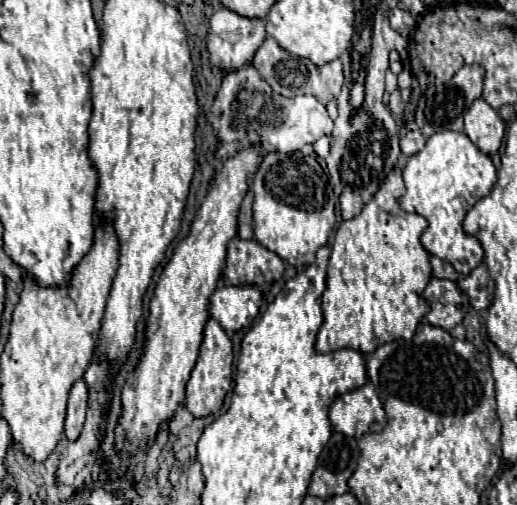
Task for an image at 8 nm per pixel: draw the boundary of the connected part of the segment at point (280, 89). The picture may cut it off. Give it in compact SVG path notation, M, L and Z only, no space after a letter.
M270 36L264 40L264 44L254 54L252 66L258 70L262 80L266 80L272 86L272 90L276 94L284 96L284 98L294 98L294 96L300 96L300 94L312 94L322 104L326 104L330 98L336 98L340 94L340 86L342 86L342 62L340 60L334 60L334 62L322 66L322 70L320 70L310 60L296 58L296 56L284 52L278 46L278 42Z

